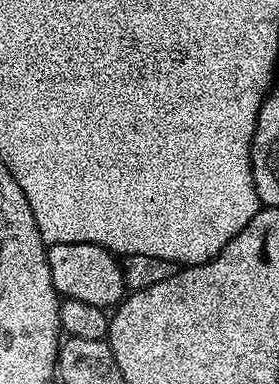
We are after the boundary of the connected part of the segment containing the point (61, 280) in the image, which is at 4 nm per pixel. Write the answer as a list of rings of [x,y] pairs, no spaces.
[[[67,242],[48,245],[47,266],[51,270],[51,282],[58,297],[87,302],[87,306],[109,310],[120,304],[126,295],[122,261],[109,249],[98,244]]]

